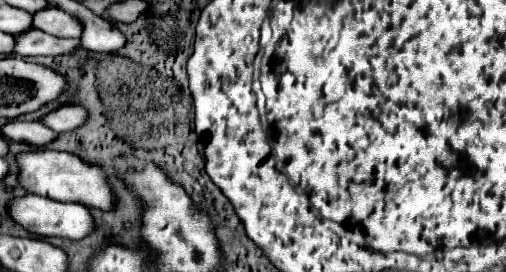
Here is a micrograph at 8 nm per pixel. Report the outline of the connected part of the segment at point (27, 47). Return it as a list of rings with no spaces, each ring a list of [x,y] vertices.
[[[40,29],[26,31],[24,35],[16,37],[16,53],[22,57],[56,57],[56,55],[70,55],[80,47],[80,39],[60,39],[52,37]]]

